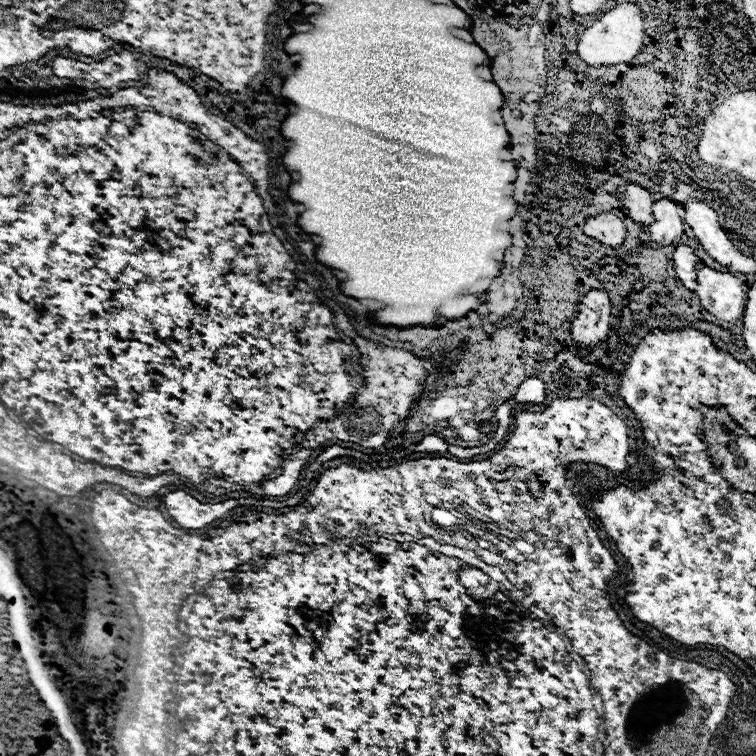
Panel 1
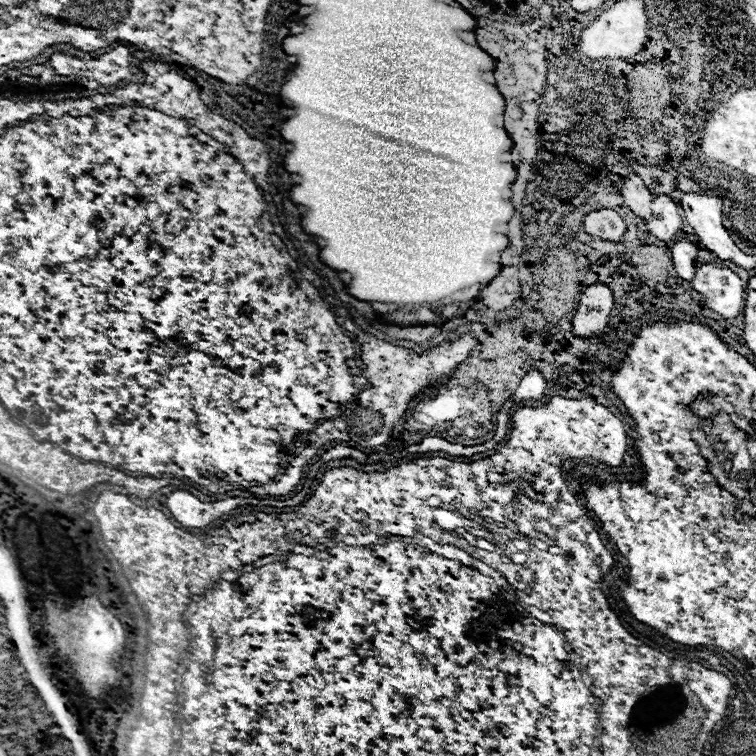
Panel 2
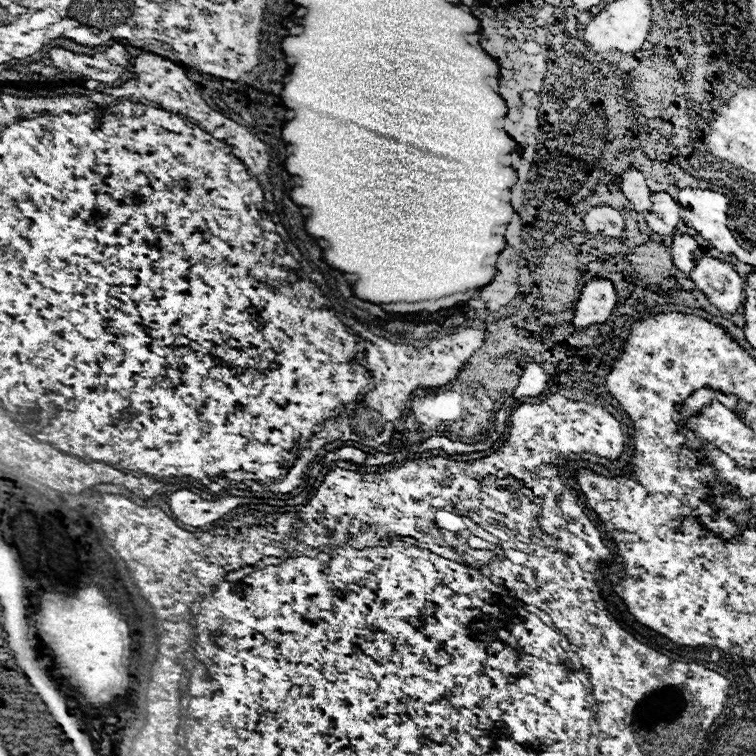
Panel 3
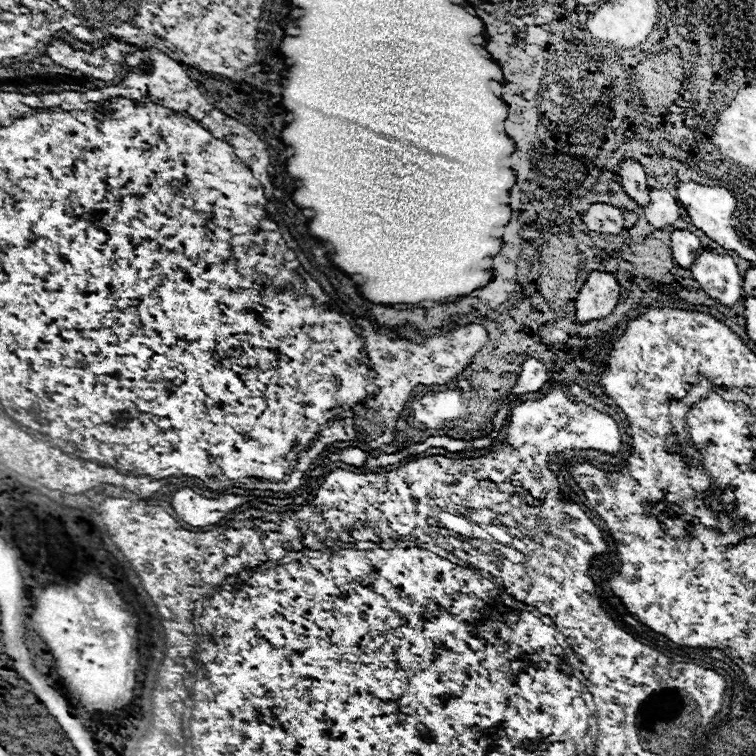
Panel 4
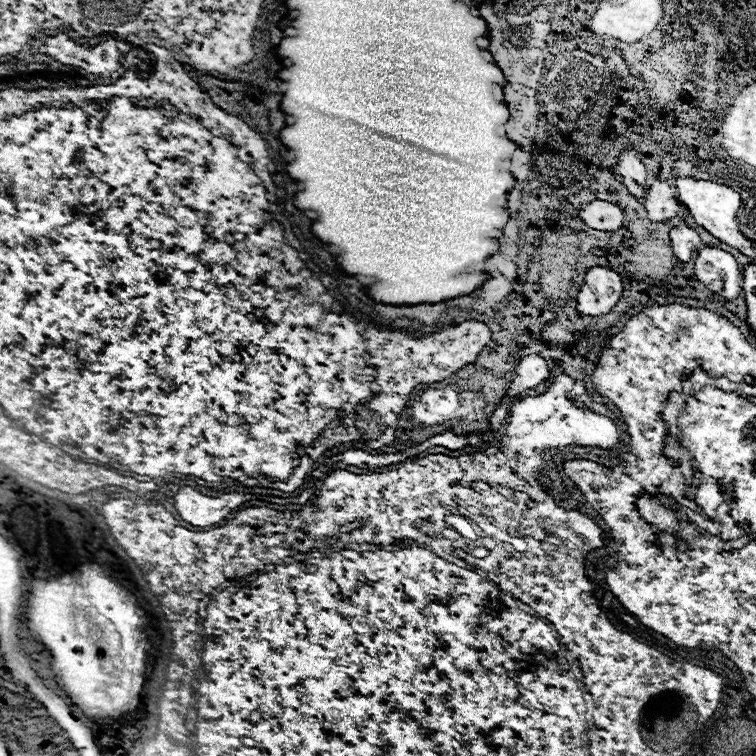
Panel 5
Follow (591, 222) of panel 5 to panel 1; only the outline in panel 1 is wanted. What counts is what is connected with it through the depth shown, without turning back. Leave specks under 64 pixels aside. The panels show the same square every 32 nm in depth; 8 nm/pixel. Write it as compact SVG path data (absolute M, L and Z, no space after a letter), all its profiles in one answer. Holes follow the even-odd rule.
M602 212L598 216L590 216L584 224L584 234L596 238L598 242L610 244L610 246L620 246L626 236L626 226L624 222L612 214L612 212Z

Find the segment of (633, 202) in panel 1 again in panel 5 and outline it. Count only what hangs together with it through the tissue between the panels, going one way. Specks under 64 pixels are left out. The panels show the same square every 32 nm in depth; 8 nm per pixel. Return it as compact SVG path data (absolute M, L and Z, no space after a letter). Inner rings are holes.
M626 148L618 154L614 172L622 178L622 184L634 196L640 198L646 194L646 166L642 164L642 158L634 148Z

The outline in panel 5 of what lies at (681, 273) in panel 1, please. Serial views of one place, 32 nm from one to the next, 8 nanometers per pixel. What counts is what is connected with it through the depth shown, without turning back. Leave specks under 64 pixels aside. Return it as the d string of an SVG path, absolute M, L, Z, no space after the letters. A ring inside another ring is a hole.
M686 224L672 226L670 228L670 240L672 240L672 250L674 250L676 258L682 260L682 262L692 260L702 246L702 240L700 240L698 232L692 230Z

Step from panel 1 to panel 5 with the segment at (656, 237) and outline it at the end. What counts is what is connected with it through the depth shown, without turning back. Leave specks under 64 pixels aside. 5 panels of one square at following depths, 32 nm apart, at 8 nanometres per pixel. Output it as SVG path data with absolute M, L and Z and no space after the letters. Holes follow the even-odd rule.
M654 176L654 182L648 186L646 210L652 220L670 220L680 210L678 200L672 196L670 184L660 180L658 176Z

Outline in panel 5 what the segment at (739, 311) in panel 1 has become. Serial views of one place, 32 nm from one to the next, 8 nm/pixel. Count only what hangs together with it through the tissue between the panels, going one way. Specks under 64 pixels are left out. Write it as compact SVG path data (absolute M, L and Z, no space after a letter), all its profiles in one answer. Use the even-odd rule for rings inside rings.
M702 246L694 258L694 272L712 292L718 292L724 300L732 300L742 290L742 272L736 258L718 248Z

